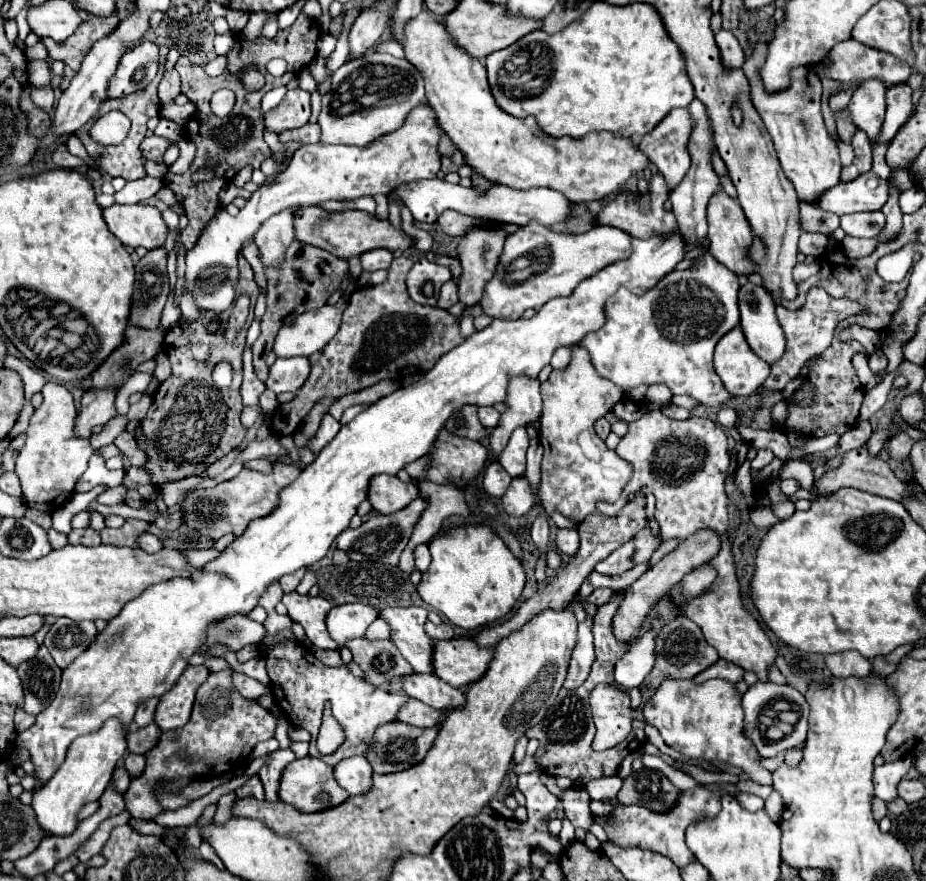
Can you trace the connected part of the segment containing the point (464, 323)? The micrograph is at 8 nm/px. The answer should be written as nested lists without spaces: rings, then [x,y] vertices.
[[[466,307],[463,312],[463,318],[460,322],[460,333],[463,337],[469,337],[476,329],[473,324],[474,317],[472,316],[471,309],[473,307]]]

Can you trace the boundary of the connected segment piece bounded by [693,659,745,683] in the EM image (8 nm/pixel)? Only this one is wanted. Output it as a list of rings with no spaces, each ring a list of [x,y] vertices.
[[[719,659],[713,667],[709,667],[709,669],[705,669],[703,673],[699,673],[693,681],[695,683],[705,683],[705,681],[709,681],[709,679],[725,679],[725,681],[729,681],[729,683],[739,683],[739,681],[743,681],[743,669],[741,667],[737,667],[737,665],[733,665],[733,663],[729,663],[729,661],[723,661],[723,659]]]

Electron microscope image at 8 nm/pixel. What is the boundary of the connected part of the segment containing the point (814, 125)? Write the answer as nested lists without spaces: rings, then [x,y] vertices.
[[[759,43],[755,47],[755,53],[745,59],[743,71],[751,85],[751,99],[761,115],[773,143],[775,151],[779,155],[779,163],[783,167],[785,177],[793,183],[799,201],[805,203],[817,203],[817,199],[831,187],[839,183],[841,175],[841,161],[837,153],[835,141],[829,137],[823,115],[821,115],[821,79],[813,71],[813,67],[797,67],[791,71],[791,87],[781,93],[765,93],[761,79],[759,79],[759,67],[765,63],[767,45]]]

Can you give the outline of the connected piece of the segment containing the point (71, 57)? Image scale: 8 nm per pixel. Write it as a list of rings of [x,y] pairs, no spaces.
[[[91,17],[89,21],[83,21],[81,27],[63,43],[55,43],[51,39],[43,39],[45,47],[49,49],[49,57],[51,59],[61,59],[65,61],[73,71],[77,71],[77,67],[81,67],[81,59],[85,57],[85,51],[89,51],[89,47],[97,41],[103,39],[107,35],[109,29],[117,27],[119,17]]]

